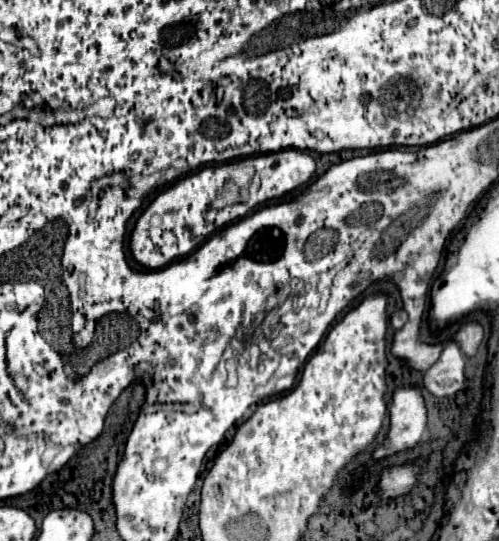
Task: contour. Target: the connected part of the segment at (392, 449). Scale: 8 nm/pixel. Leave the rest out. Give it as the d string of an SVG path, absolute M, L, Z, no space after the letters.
M400 387L390 401L390 428L388 437L372 453L372 459L384 459L398 451L419 444L427 426L427 408L422 395L414 387Z

